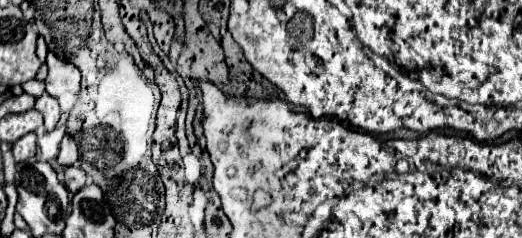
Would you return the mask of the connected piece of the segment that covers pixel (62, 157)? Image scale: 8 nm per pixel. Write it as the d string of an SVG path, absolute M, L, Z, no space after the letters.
M70 133L64 135L62 143L60 143L60 155L58 155L58 163L62 167L68 167L68 165L74 165L78 161L78 145L74 141L74 137Z

